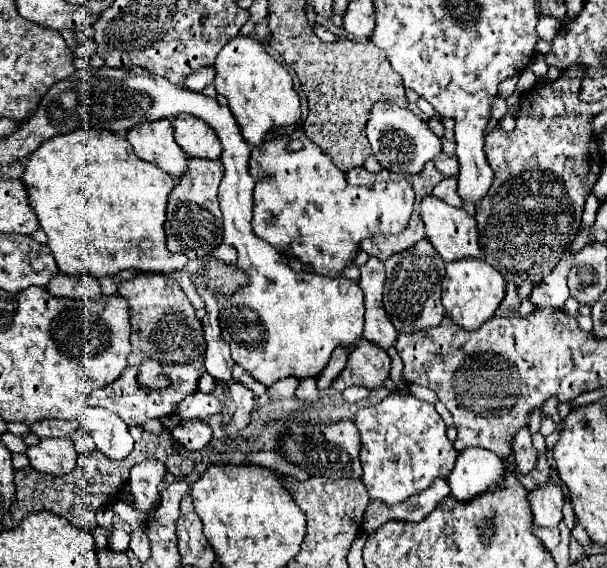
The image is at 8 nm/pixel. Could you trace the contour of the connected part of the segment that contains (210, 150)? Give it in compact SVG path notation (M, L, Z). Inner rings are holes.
M179 114L173 118L173 130L175 142L185 150L185 154L209 160L221 156L221 142L205 120L191 114Z

